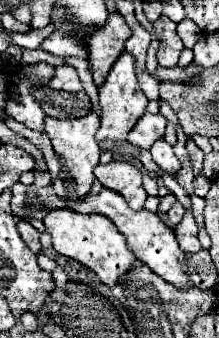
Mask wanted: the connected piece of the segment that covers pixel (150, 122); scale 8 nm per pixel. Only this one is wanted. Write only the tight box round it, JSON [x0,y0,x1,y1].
[127,112,165,150]

